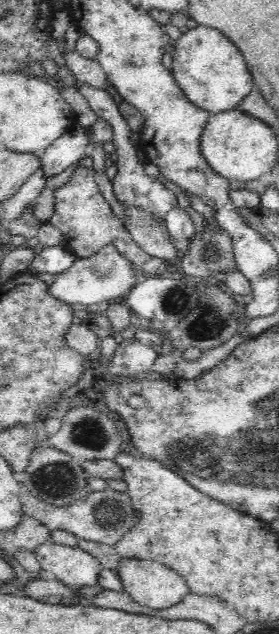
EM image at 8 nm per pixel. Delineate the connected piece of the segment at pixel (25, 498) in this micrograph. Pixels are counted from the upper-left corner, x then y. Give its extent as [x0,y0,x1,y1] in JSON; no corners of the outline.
[19,487,136,546]

